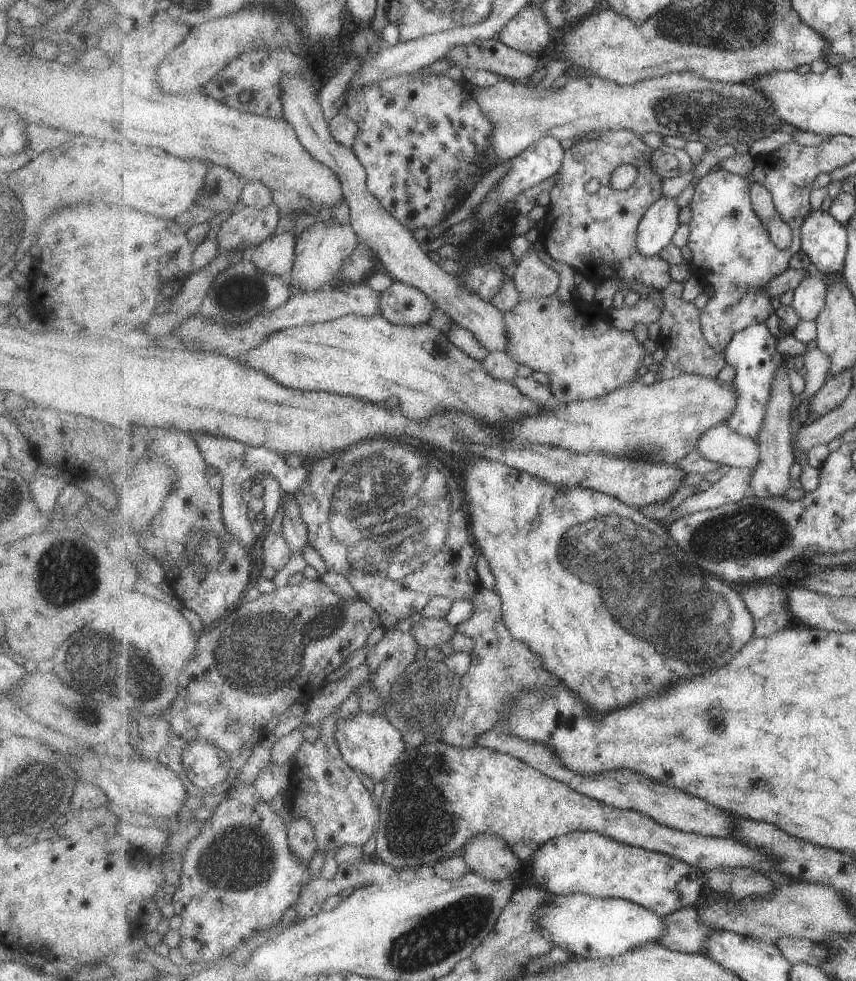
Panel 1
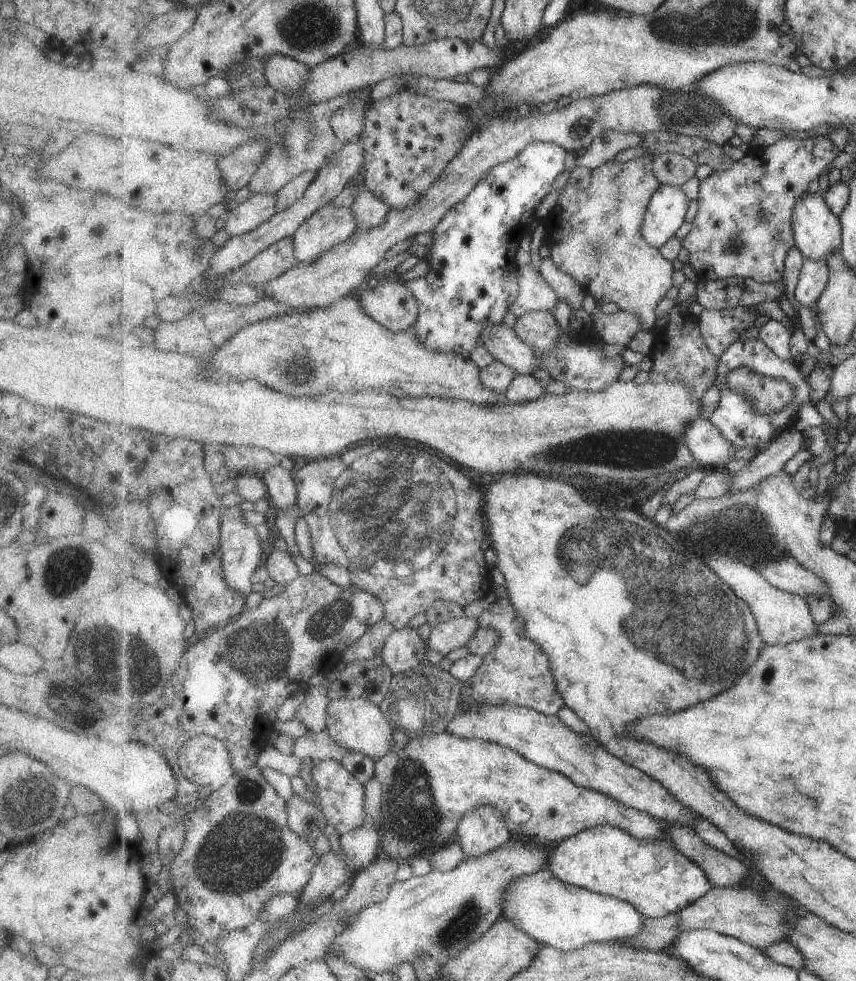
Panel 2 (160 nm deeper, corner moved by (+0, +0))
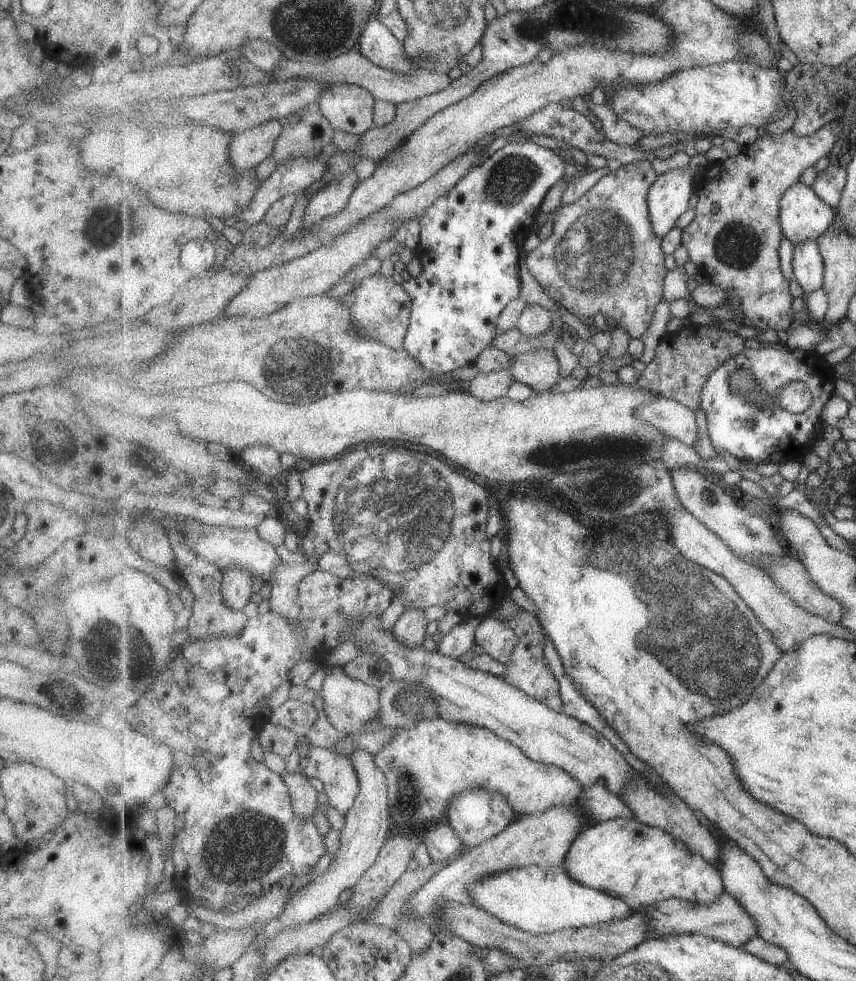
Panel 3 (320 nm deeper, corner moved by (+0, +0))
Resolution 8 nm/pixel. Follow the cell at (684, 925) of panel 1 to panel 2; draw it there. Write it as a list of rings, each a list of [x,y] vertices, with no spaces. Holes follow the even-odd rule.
[[[671,913],[664,917],[645,917],[643,930],[635,936],[622,938],[613,942],[624,943],[642,951],[655,951],[660,954],[669,953],[674,948],[674,942],[682,933],[679,928],[680,918],[677,913]]]

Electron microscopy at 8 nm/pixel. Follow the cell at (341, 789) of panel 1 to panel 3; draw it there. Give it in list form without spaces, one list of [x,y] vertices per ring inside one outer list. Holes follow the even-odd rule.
[[[299,738],[299,744],[297,745],[300,748],[299,756],[301,756],[299,770],[304,775],[320,779],[324,784],[322,791],[323,797],[330,802],[331,806],[339,814],[347,816],[355,804],[356,798],[359,796],[361,786],[354,762],[349,756],[333,751],[332,749],[324,747],[307,748],[304,738]]]

